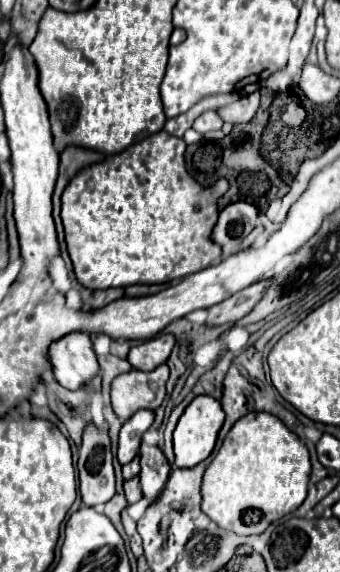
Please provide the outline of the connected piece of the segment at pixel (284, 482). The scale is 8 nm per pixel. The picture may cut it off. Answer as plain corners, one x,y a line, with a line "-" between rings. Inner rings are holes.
250,412
232,426
218,454
206,468
202,484
202,510
224,530
236,532
240,536
262,534
272,522
294,512
304,502
308,480
310,480
310,456
304,442
292,430
288,430
284,422
278,420
276,416
264,412
-
254,510
258,514
254,514
254,518
250,518
248,522
246,516
248,512

